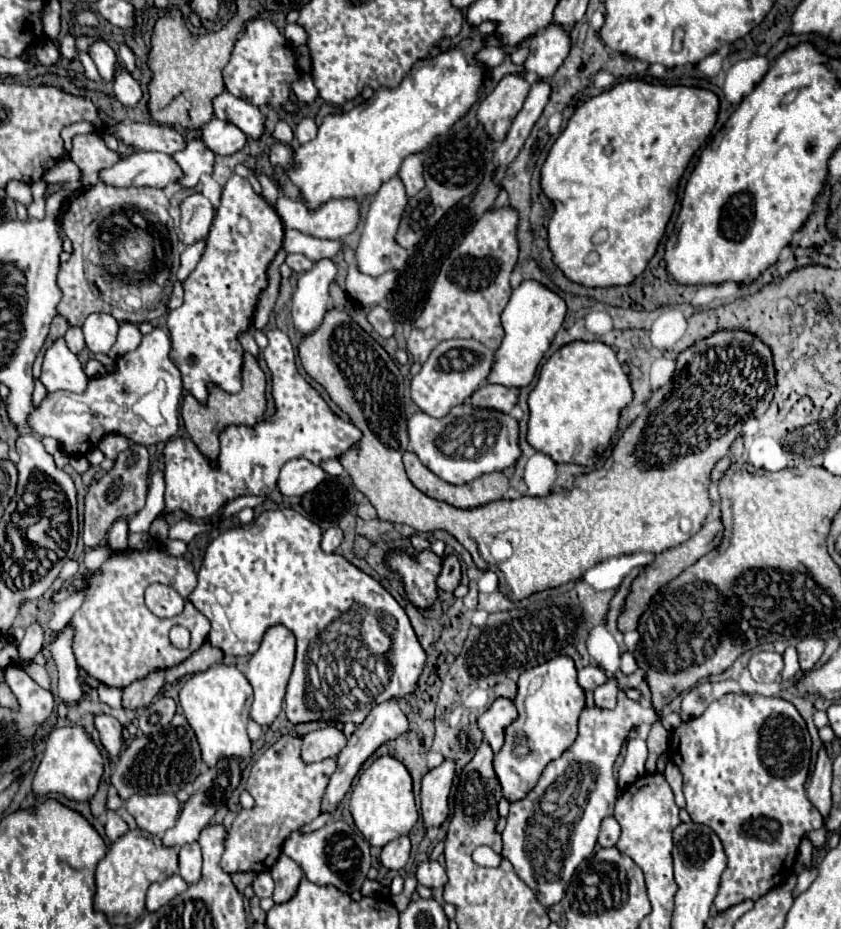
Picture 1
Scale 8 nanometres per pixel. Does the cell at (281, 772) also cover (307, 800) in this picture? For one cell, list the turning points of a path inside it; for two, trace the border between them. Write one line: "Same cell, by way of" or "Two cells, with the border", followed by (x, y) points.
Same cell, by way of (298, 801)

